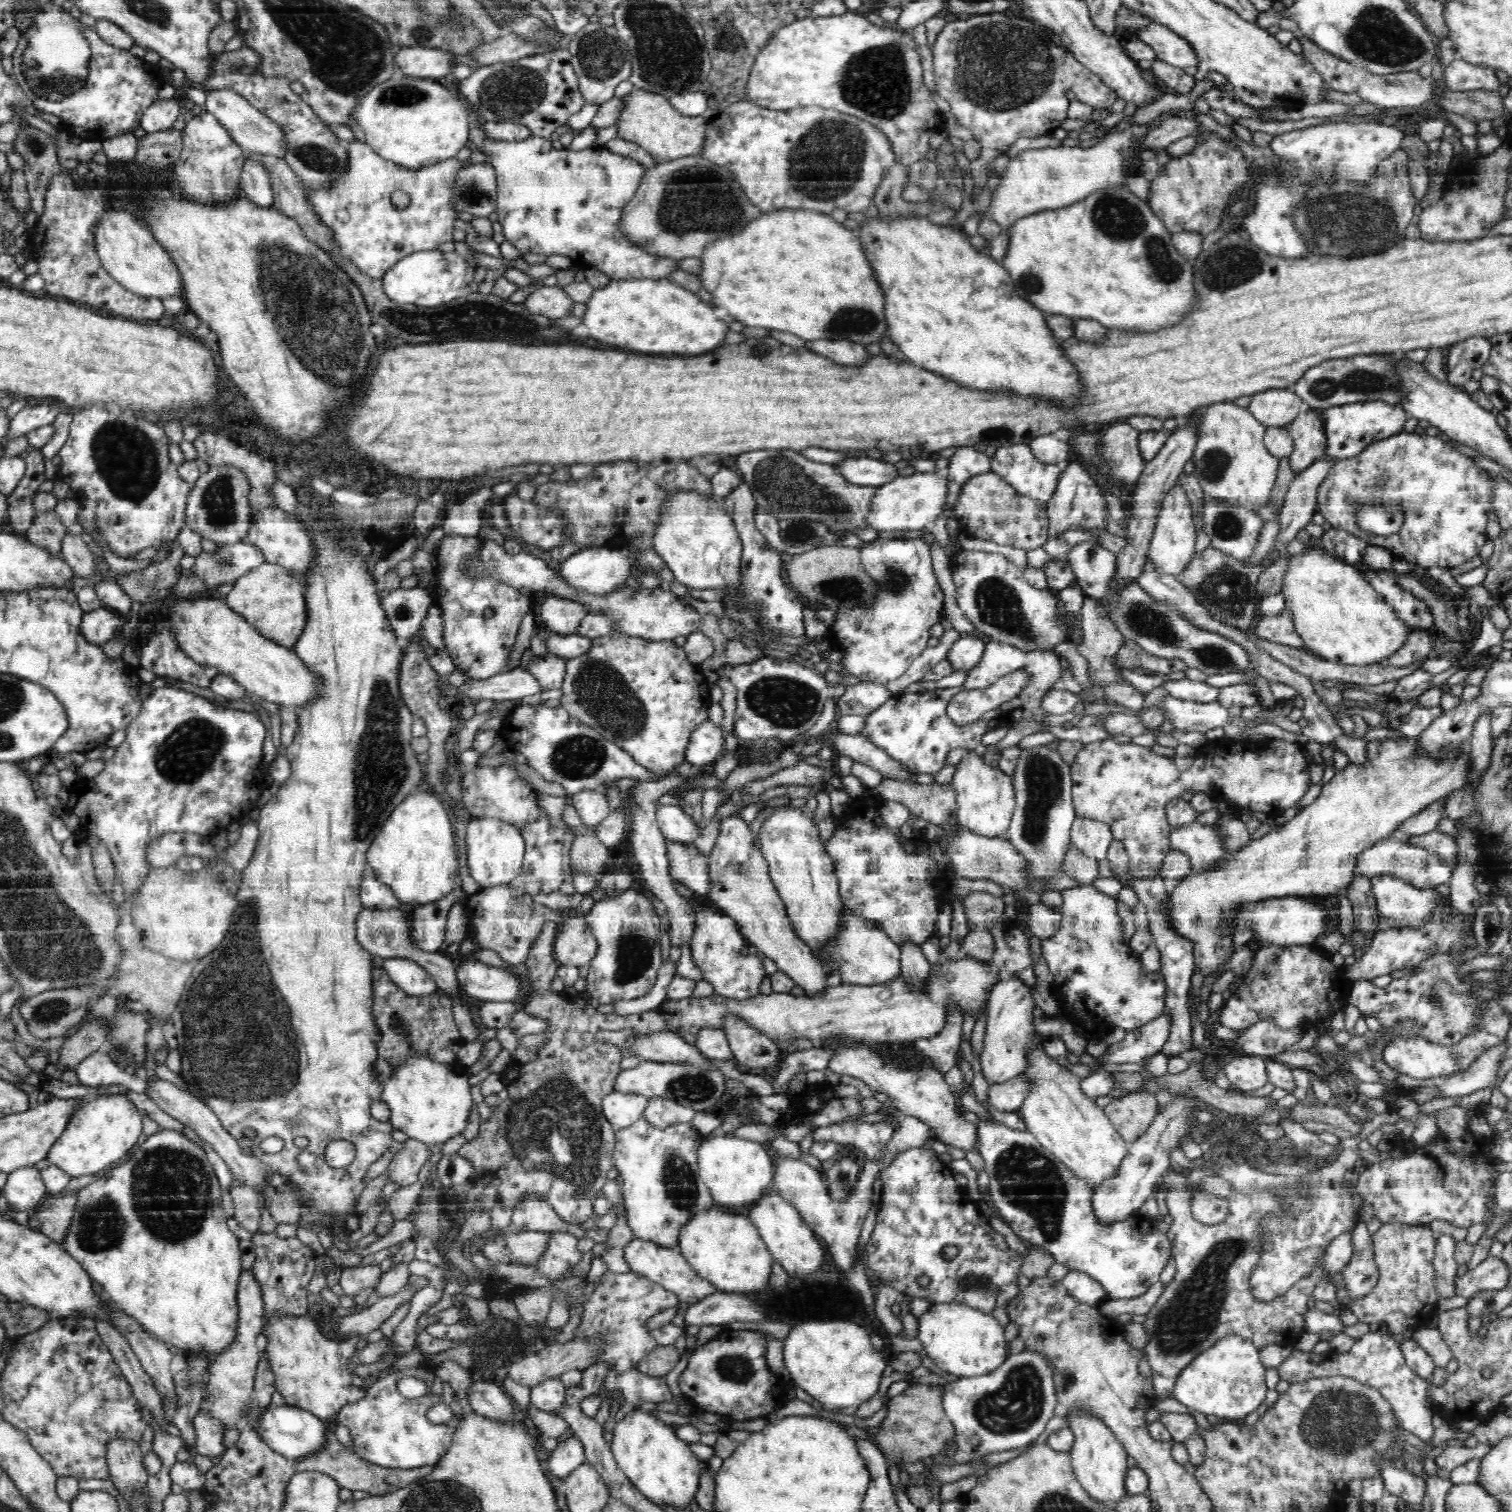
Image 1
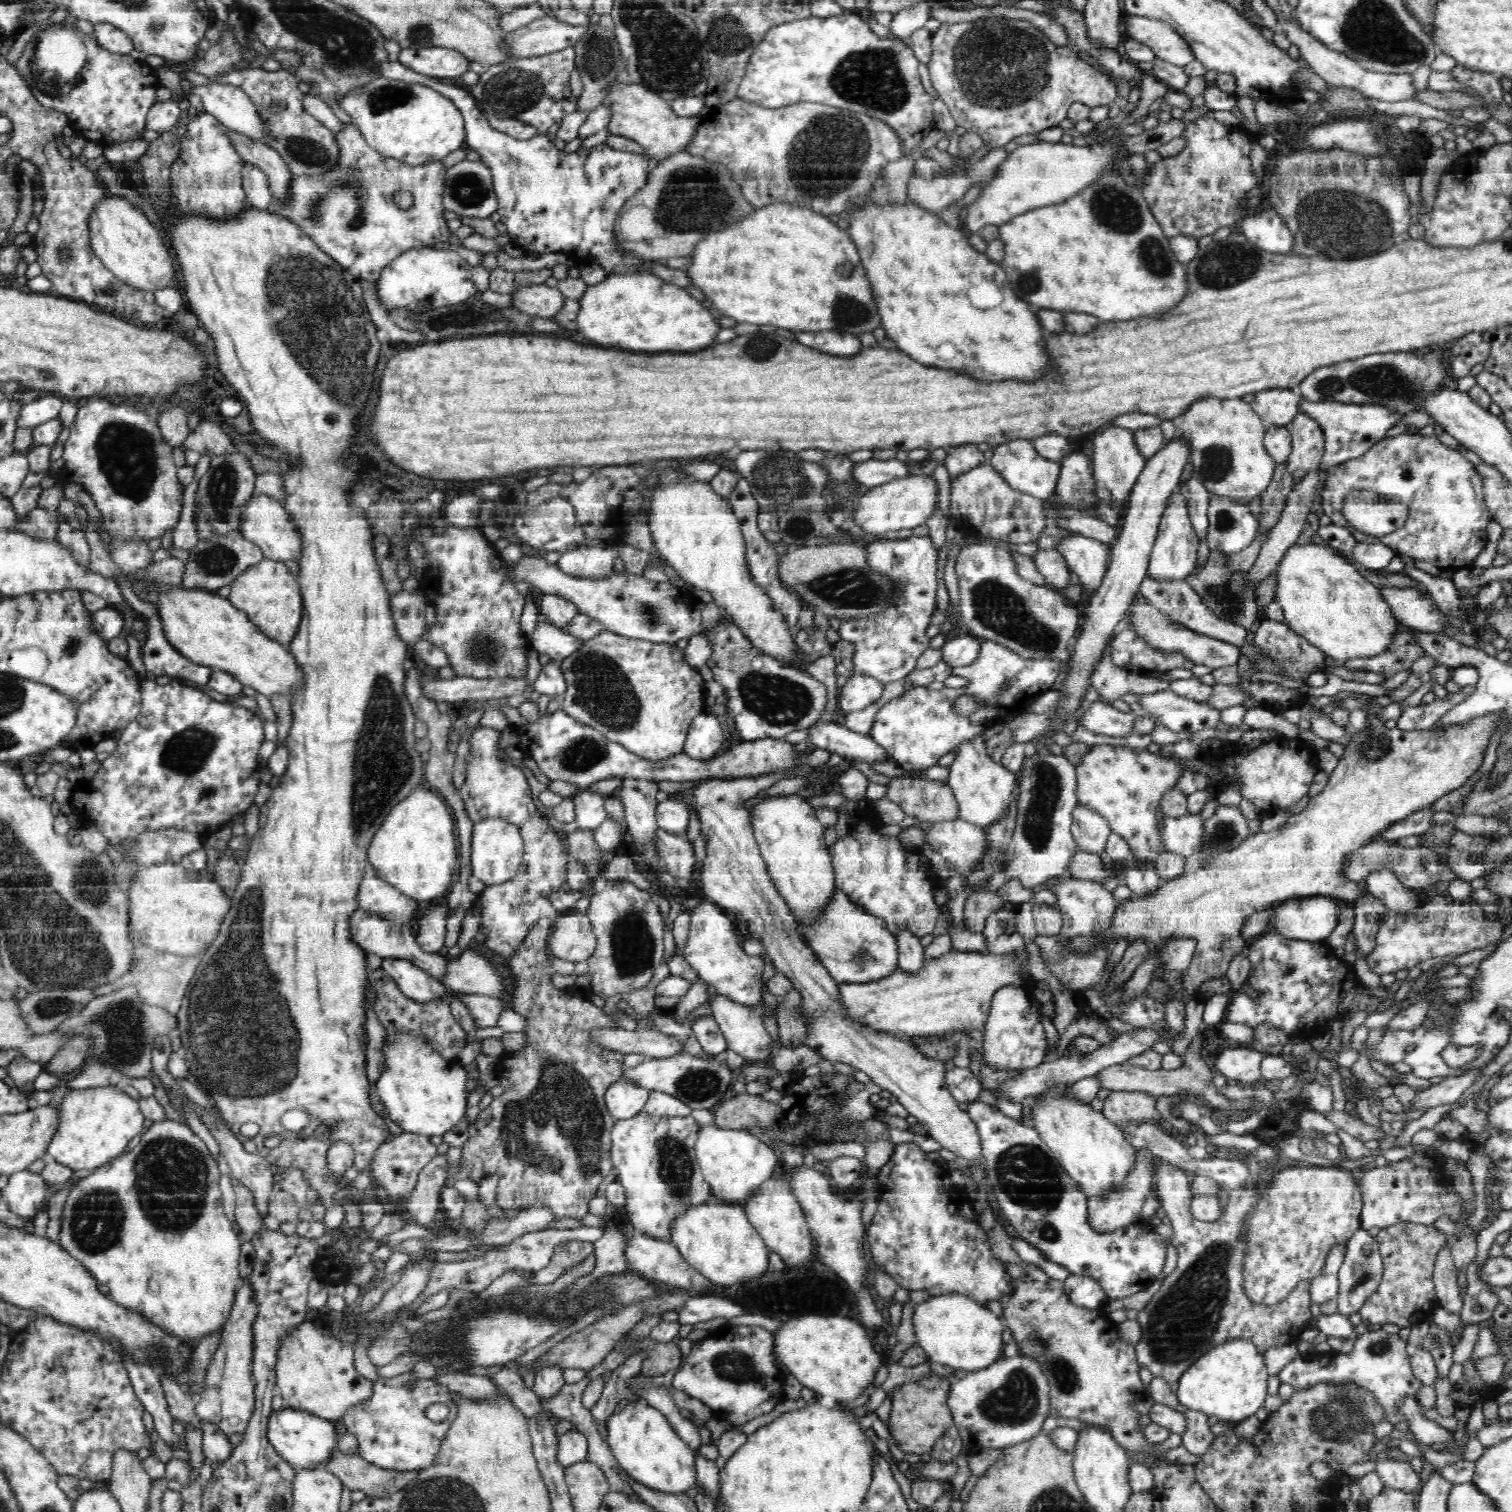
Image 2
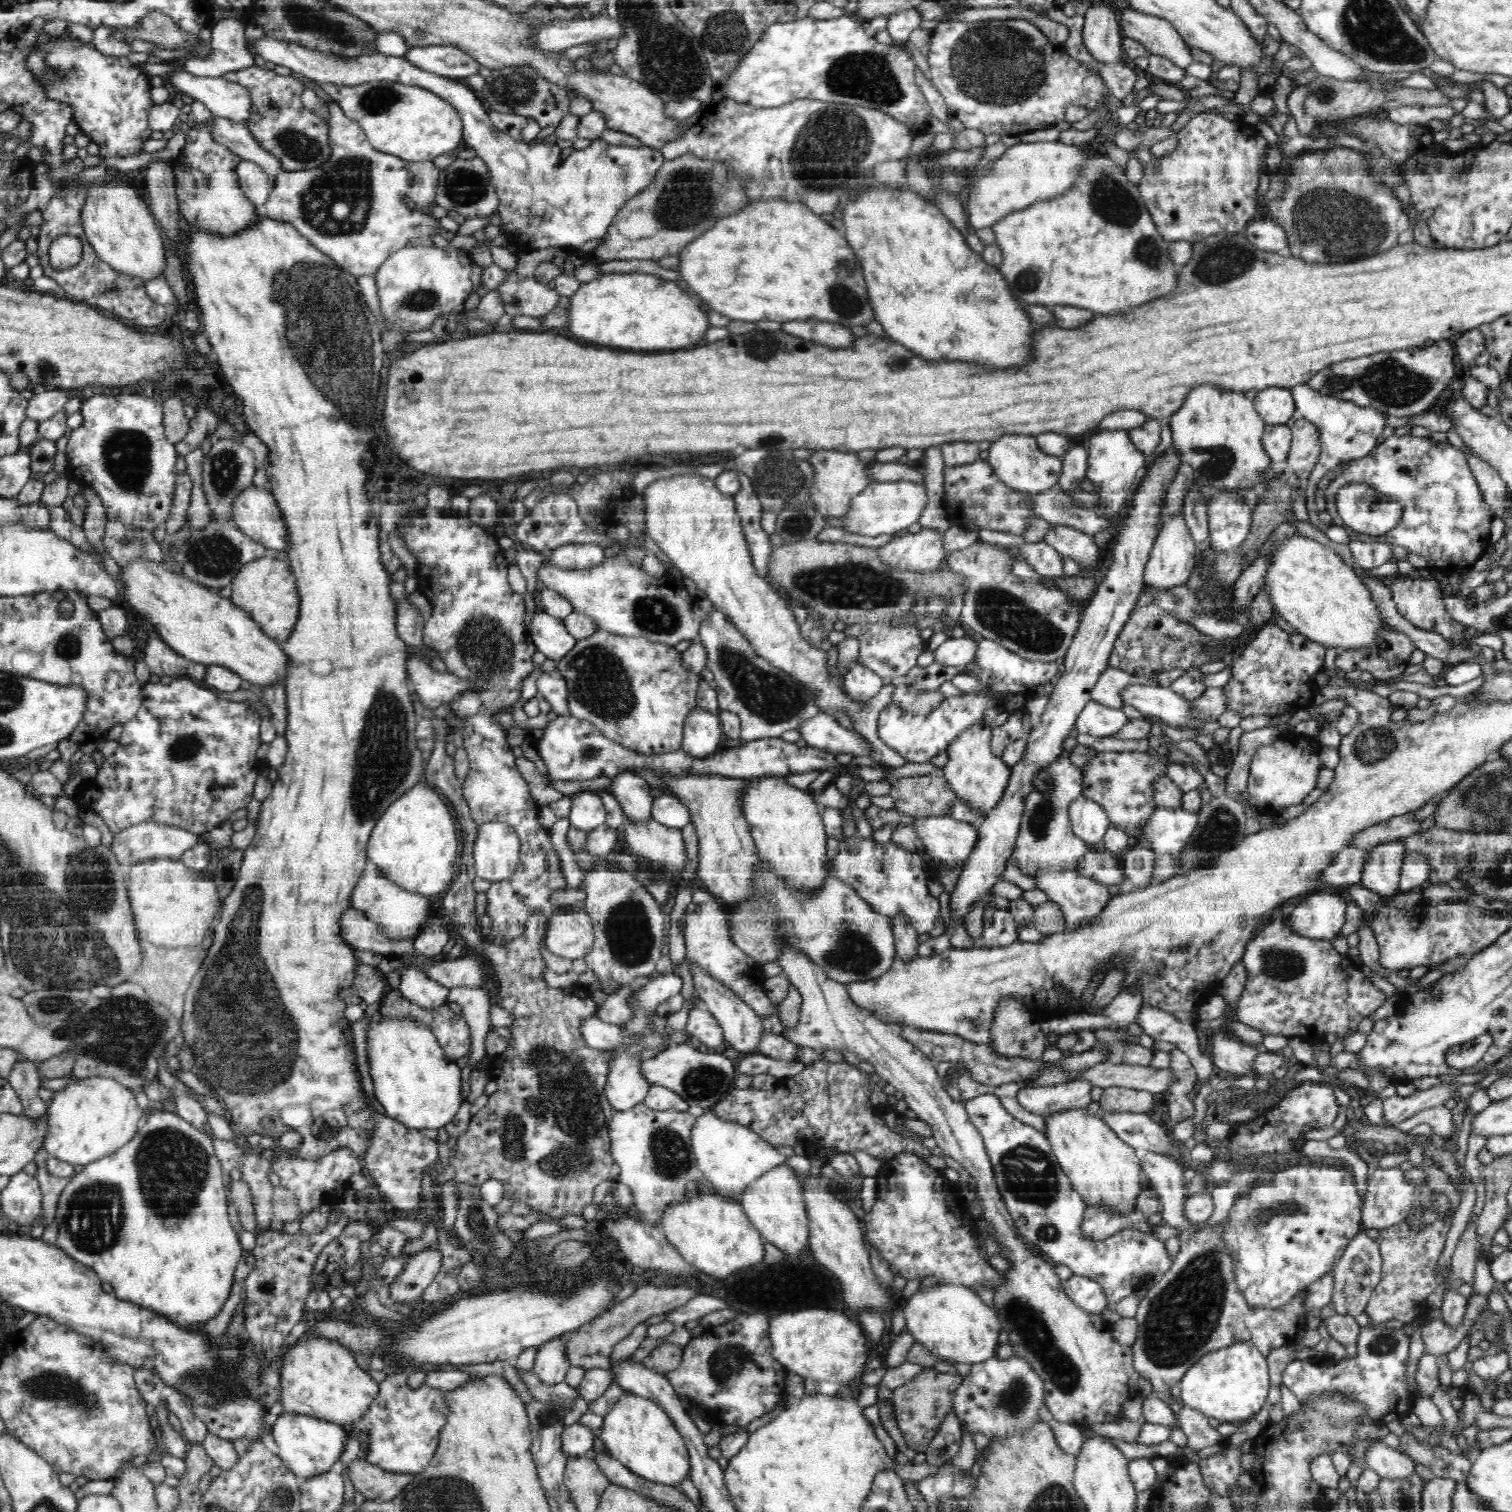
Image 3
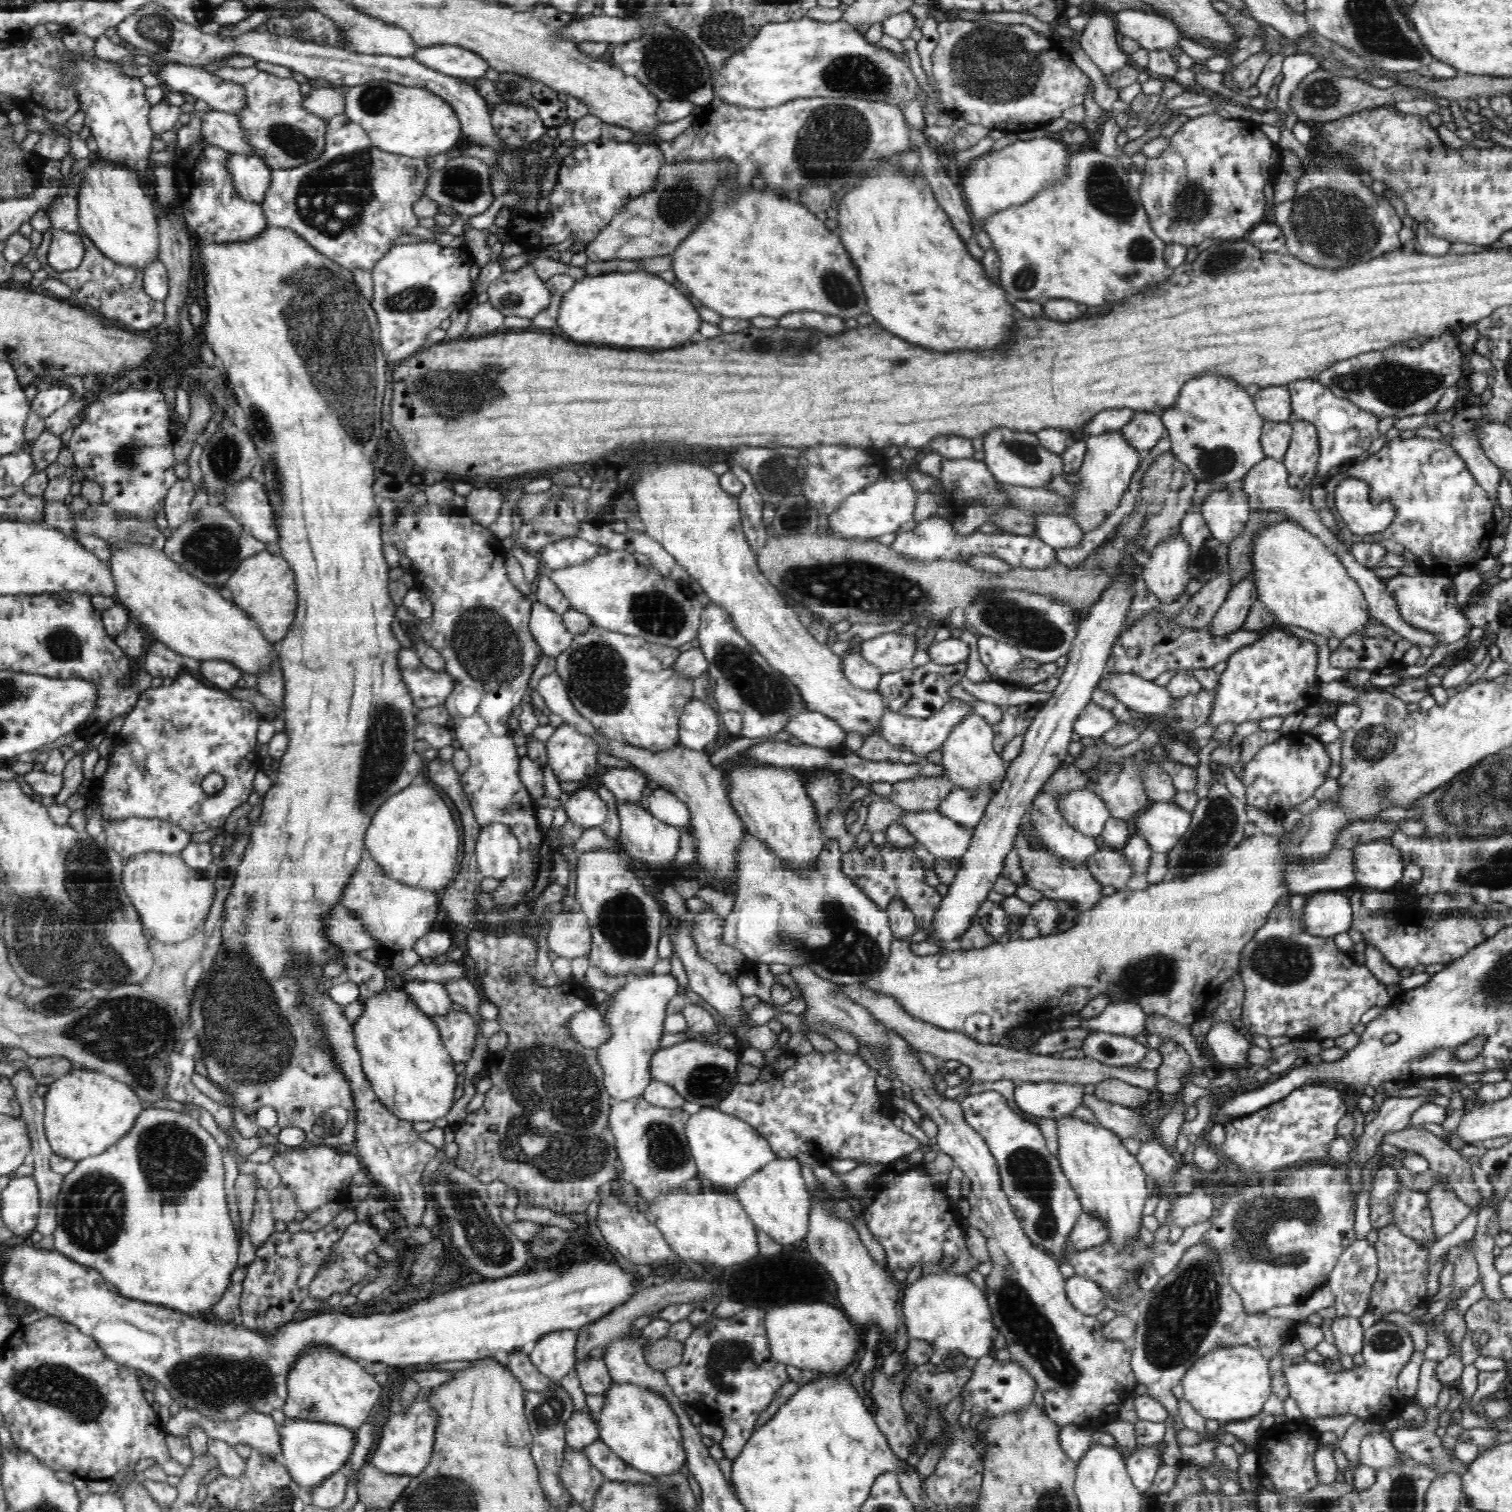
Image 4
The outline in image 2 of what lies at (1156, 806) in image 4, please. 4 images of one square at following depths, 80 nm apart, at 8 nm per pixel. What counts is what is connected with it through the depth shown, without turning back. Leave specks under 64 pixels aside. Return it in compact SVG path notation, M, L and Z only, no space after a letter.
M1189 812L1180 818L1164 816L1160 826L1161 838L1166 851L1182 857L1201 854L1205 826L1199 814Z

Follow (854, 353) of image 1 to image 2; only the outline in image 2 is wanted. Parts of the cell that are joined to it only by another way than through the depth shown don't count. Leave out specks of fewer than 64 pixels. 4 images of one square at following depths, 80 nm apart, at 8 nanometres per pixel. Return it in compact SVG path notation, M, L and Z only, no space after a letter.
M796 332L800 344L810 344L812 348L822 348L822 352L838 352L838 356L846 356L846 352L858 352L860 348L859 337L853 334L840 334L839 332Z

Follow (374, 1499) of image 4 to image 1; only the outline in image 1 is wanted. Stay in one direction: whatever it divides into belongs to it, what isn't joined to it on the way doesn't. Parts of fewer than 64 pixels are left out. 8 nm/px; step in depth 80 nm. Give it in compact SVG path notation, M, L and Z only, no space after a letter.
M334 1435L328 1437L326 1446L316 1455L306 1456L304 1460L294 1461L295 1472L304 1472L304 1470L316 1470L332 1476L341 1488L348 1490L364 1490L371 1495L389 1495L397 1491L401 1493L406 1491L406 1487L414 1480L430 1474L434 1470L434 1465L411 1468L409 1470L399 1470L395 1468L379 1467L377 1464L363 1460L358 1454L355 1454L351 1448L341 1444Z

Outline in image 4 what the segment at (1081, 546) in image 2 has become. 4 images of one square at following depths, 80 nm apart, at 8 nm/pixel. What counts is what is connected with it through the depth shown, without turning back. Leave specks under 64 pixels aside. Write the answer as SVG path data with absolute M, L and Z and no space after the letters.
M1036 512L1036 532L1034 534L1052 548L1074 548L1082 542L1085 532L1074 518L1057 512Z

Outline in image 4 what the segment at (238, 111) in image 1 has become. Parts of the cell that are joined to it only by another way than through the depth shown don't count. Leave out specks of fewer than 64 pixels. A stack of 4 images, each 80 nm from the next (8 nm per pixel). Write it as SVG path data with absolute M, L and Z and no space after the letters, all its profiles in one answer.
M167 63L155 72L159 80L172 91L188 93L203 100L209 108L220 112L229 112L237 116L237 112L245 103L242 86L223 82L216 75L192 65Z

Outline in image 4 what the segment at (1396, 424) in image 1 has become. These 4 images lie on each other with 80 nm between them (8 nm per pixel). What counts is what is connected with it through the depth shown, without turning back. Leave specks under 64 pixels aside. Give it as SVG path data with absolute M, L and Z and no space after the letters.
M1308 377L1292 381L1287 385L1287 389L1291 395L1293 413L1298 420L1306 421L1317 429L1319 459L1315 478L1326 475L1334 466L1364 454L1370 444L1381 436L1378 430L1380 420L1370 412L1362 411L1361 408L1350 403L1350 400L1334 396L1330 389L1318 382L1317 378Z

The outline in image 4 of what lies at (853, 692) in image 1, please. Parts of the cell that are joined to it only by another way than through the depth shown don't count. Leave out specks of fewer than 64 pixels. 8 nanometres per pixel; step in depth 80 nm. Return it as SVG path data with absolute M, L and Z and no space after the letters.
M856 652L844 654L843 672L848 680L862 689L878 689L883 675L877 666L870 664L864 656L858 656Z

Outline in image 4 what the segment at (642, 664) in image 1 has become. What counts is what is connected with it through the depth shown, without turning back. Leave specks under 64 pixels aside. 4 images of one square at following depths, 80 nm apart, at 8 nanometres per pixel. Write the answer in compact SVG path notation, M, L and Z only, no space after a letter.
M593 624L590 627L587 632L574 635L570 648L567 648L560 656L556 657L555 671L560 675L562 682L565 684L566 691L568 691L569 699L572 701L574 708L592 724L596 725L597 728L600 728L601 732L606 733L606 735L610 737L617 738L620 741L628 741L629 744L652 750L666 749L674 745L679 739L679 717L682 716L686 702L693 696L692 688L694 688L694 679L681 678L681 676L675 674L673 670L674 662L676 658L680 656L680 651L674 647L664 647L661 644L648 643L644 639L622 635L620 632L611 632L598 625Z

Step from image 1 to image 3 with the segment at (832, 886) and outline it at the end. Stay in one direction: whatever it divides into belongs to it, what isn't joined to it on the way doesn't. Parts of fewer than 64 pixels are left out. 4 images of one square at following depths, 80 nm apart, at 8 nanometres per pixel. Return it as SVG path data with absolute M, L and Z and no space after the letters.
M770 775L768 778L750 780L750 790L743 796L742 790L742 814L748 820L748 826L753 837L757 854L770 862L770 870L778 877L786 878L789 888L802 888L806 893L818 893L824 886L824 881L829 876L829 864L827 864L827 840L828 834L821 817L822 807L819 807L813 799L813 794L808 796L804 790L796 790L784 782L780 775Z

